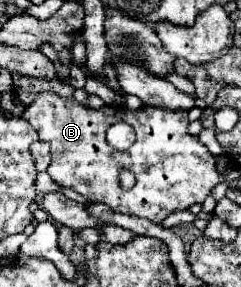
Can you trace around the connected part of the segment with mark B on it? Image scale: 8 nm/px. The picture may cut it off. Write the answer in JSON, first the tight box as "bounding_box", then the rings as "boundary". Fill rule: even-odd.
{"bounding_box":[22,92,224,224],"boundary":[[[42,92],[24,110],[22,118],[36,128],[42,142],[52,144],[50,178],[94,202],[110,206],[116,213],[148,218],[150,222],[160,224],[172,212],[204,202],[210,190],[224,180],[216,170],[214,156],[198,138],[186,132],[190,124],[188,112],[170,112],[154,106],[142,106],[134,112],[118,106],[90,110],[74,98]],[[120,120],[132,124],[136,130],[136,142],[124,152],[114,150],[106,142],[106,130]],[[122,168],[134,174],[135,184],[130,190],[120,186]]]}

